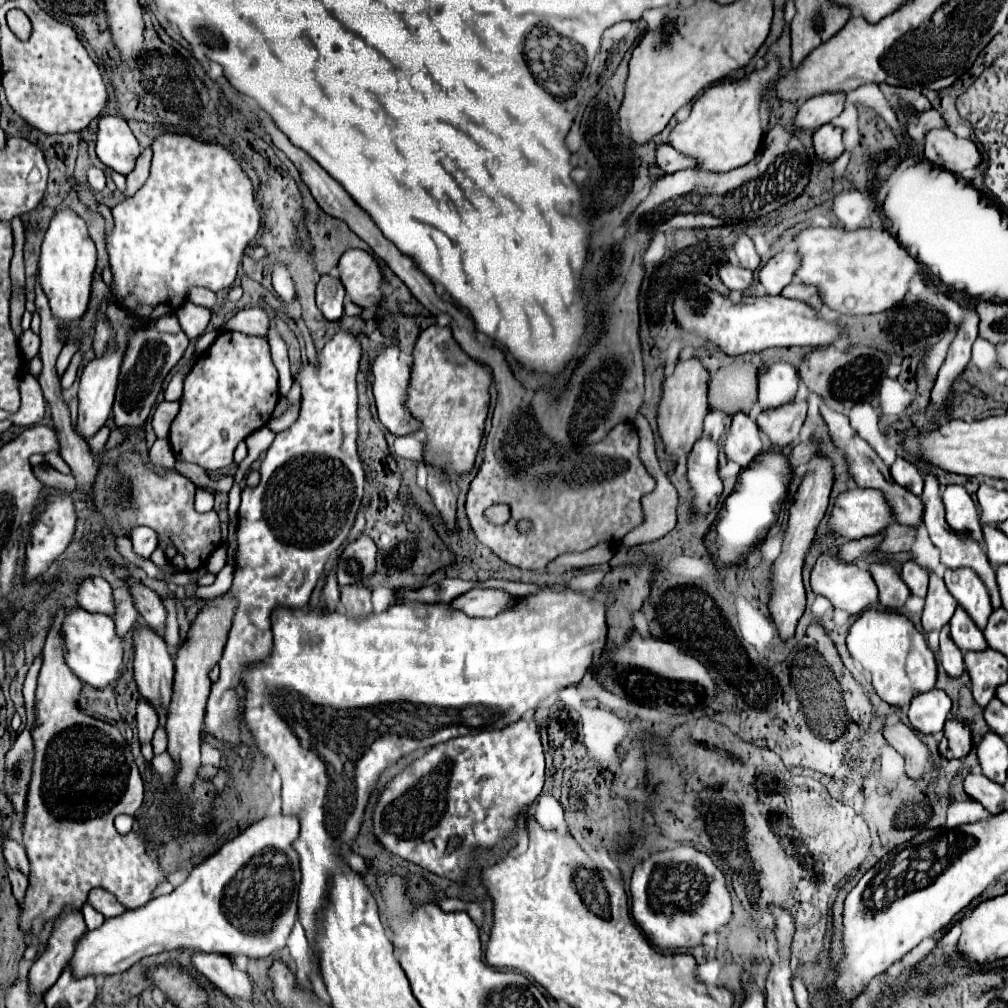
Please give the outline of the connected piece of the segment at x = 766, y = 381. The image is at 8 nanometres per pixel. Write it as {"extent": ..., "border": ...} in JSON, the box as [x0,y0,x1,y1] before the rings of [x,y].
{"extent":[758,362,798,408],"border":[[[776,362],[760,374],[760,390],[758,390],[758,408],[780,408],[796,398],[798,390],[798,374],[786,362]]]}

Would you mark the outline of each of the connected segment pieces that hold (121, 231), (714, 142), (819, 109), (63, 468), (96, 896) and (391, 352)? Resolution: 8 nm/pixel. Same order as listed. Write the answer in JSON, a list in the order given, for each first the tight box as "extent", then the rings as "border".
[{"extent":[108,134,262,322],"border":[[[162,134],[154,140],[152,152],[150,178],[132,198],[112,208],[114,230],[108,236],[110,268],[114,274],[118,304],[146,322],[178,310],[192,286],[204,286],[212,292],[228,290],[236,280],[248,244],[254,240],[262,224],[252,184],[224,146],[216,142],[200,142],[182,134]]]},{"extent":[668,60,780,172],"border":[[[772,60],[766,68],[754,70],[740,82],[724,80],[708,88],[692,104],[690,116],[674,126],[668,136],[668,144],[686,156],[692,156],[696,160],[696,168],[700,170],[728,172],[748,164],[750,160],[754,160],[768,126],[770,106],[766,104],[762,94],[774,86],[778,72],[780,64],[778,60]]]},{"extent":[794,92,846,130],"border":[[[836,92],[836,94],[818,94],[812,100],[806,100],[800,104],[796,116],[794,116],[794,126],[802,130],[816,130],[822,124],[828,124],[832,118],[840,116],[844,110],[846,94]]]},{"extent":[45,451,71,474],"border":[[[52,451],[46,454],[45,459],[53,468],[56,468],[58,471],[62,472],[63,474],[71,473],[69,466],[63,461],[59,452]]]},{"extent":[88,888,126,918],"border":[[[94,888],[90,894],[88,894],[88,902],[98,910],[102,912],[106,918],[112,918],[112,916],[118,916],[122,914],[126,908],[116,900],[116,896],[112,896],[108,890],[104,888]]]},{"extent":[372,342,420,436],"border":[[[388,342],[386,348],[382,348],[380,356],[374,360],[372,364],[372,392],[374,392],[374,400],[376,400],[376,408],[378,408],[378,418],[380,422],[396,436],[406,436],[406,434],[414,434],[420,428],[416,428],[416,420],[412,420],[412,414],[408,412],[408,408],[404,408],[404,396],[408,390],[408,380],[410,380],[410,368],[400,364],[398,360],[398,346],[394,342]]]}]

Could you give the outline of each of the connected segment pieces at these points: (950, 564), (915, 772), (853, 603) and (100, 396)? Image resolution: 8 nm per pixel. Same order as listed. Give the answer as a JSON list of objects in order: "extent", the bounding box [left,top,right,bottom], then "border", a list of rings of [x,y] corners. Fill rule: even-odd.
[{"extent":[924,474,1002,608],"border":[[[926,474],[924,476],[924,498],[926,498],[926,510],[924,510],[924,524],[930,532],[930,538],[934,542],[934,546],[940,550],[940,562],[946,566],[946,568],[962,568],[962,566],[968,566],[972,568],[980,580],[984,582],[984,586],[988,588],[990,592],[990,598],[992,598],[992,608],[1000,608],[1002,602],[1000,602],[1000,594],[998,594],[998,586],[996,586],[996,576],[994,576],[994,570],[986,558],[986,552],[984,548],[974,542],[972,538],[968,538],[966,534],[962,532],[954,532],[948,522],[944,520],[944,504],[942,504],[942,498],[940,498],[940,486],[938,486],[938,480],[932,476],[932,474]]]},{"extent":[884,722,930,778],"border":[[[902,722],[884,724],[884,738],[904,758],[908,776],[920,778],[928,770],[930,752],[922,744],[922,740],[914,734],[912,728],[904,726]]]},{"extent":[812,554,878,616],"border":[[[824,554],[816,560],[816,564],[812,568],[812,590],[820,596],[826,596],[834,608],[846,610],[852,616],[858,616],[860,612],[878,604],[878,590],[876,590],[876,584],[870,576],[870,572],[862,570],[856,564],[846,564],[832,554]]]},{"extent":[76,324,132,440],"border":[[[112,324],[114,332],[116,332],[116,346],[110,348],[102,358],[94,358],[82,372],[80,376],[80,388],[78,388],[78,422],[76,422],[76,432],[88,440],[92,438],[108,420],[110,412],[112,412],[112,402],[114,402],[114,392],[116,392],[116,384],[118,384],[118,374],[120,374],[120,364],[122,364],[122,356],[126,350],[126,342],[128,342],[128,332],[132,330],[130,326],[124,324]]]}]

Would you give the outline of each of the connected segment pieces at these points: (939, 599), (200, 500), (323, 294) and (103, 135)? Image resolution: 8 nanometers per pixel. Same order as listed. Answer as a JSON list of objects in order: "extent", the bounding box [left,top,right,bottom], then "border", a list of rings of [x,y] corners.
[{"extent":[922,572,956,632],"border":[[[930,572],[930,588],[928,588],[926,606],[924,606],[924,612],[922,612],[924,632],[940,630],[944,624],[950,622],[954,610],[956,610],[956,600],[946,590],[944,580],[938,578],[934,572]]]},{"extent":[196,488,214,512],"border":[[[197,488],[196,490],[196,510],[198,512],[208,512],[214,506],[214,496],[204,488]]]},{"extent":[316,274,344,320],"border":[[[324,274],[316,284],[316,304],[326,320],[340,320],[344,314],[344,286],[338,278]]]},{"extent":[96,114,140,176],"border":[[[106,114],[98,120],[96,156],[108,168],[124,176],[132,172],[136,158],[140,156],[140,146],[122,116]]]}]

